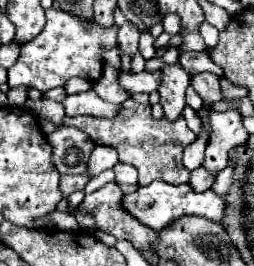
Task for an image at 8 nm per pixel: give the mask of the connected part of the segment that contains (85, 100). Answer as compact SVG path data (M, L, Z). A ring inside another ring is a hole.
M95 90L79 92L73 96L67 96L63 100L65 114L67 116L79 116L79 114L93 114L93 116L115 116L117 104L109 104L103 98L95 94Z

